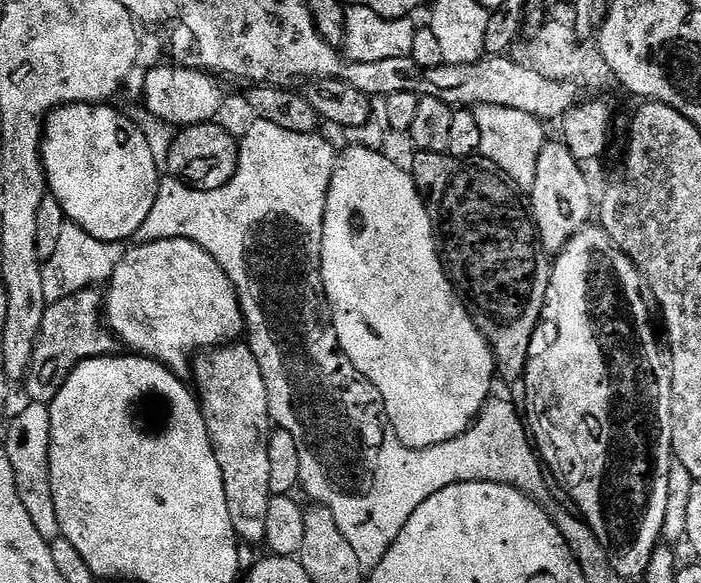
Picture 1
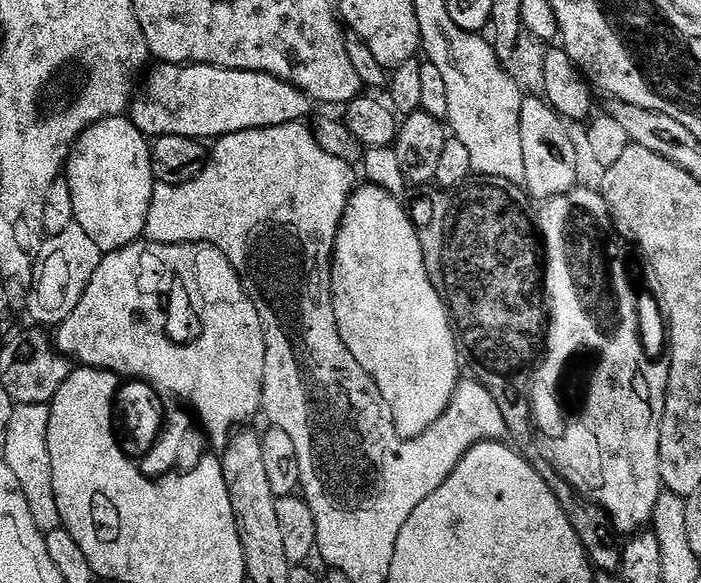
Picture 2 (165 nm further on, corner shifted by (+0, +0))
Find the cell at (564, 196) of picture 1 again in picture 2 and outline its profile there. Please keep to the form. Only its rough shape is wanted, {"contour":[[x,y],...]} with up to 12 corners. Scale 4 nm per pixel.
{"contour":[[547,100],[520,111],[523,187],[545,202],[577,187],[575,146]]}

